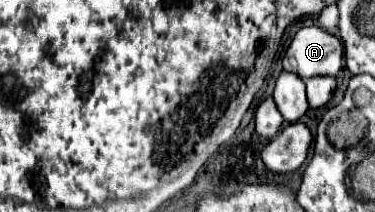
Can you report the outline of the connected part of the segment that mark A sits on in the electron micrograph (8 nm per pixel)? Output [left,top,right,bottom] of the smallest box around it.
[283,26,343,80]

